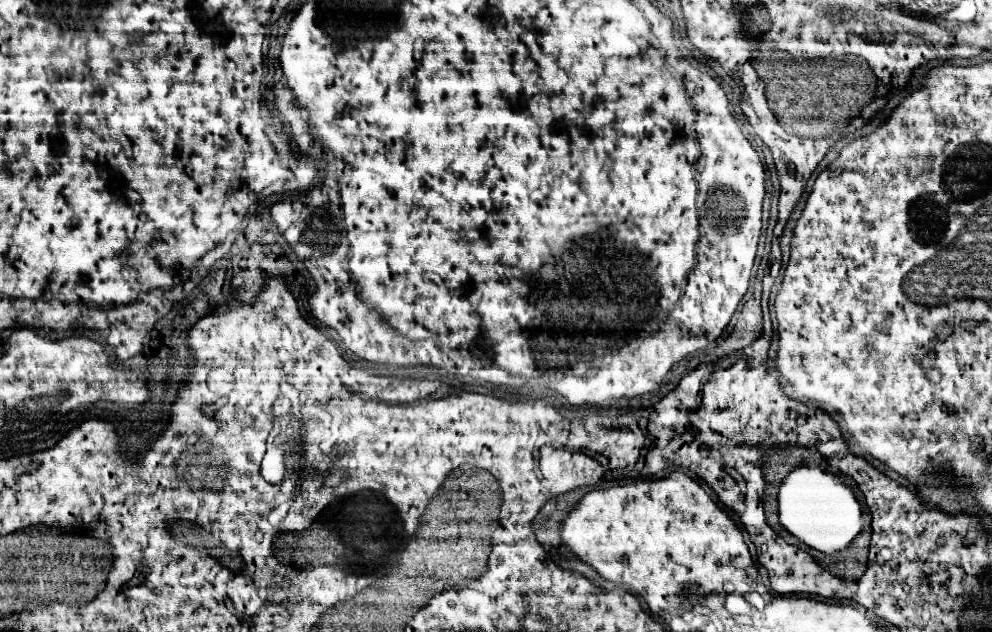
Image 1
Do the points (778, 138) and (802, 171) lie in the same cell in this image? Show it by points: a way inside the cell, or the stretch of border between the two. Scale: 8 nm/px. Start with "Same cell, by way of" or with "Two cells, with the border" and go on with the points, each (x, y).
Same cell, by way of (782, 145), (802, 167)

